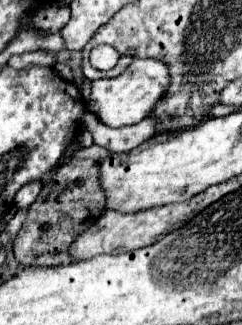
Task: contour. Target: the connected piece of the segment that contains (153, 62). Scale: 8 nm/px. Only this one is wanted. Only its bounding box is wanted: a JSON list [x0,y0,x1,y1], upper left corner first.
[88,58,170,128]

